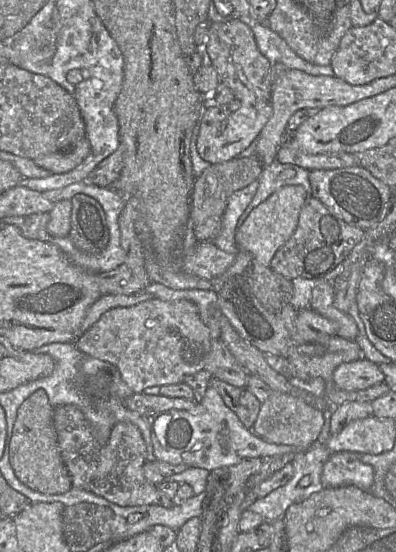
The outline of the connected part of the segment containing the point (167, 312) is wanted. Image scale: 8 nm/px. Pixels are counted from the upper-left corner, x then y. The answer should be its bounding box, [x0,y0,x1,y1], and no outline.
[75,298,211,393]

